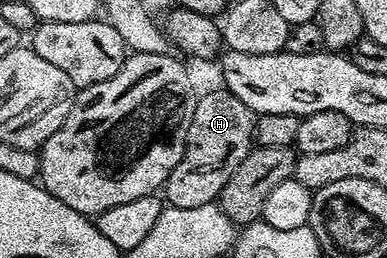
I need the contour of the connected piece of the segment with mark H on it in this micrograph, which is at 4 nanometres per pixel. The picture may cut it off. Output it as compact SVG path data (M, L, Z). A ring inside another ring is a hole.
M218 86L214 92L202 91L197 97L195 114L187 130L183 158L171 170L163 189L163 200L171 208L207 206L220 197L227 178L255 147L255 114L235 94Z

